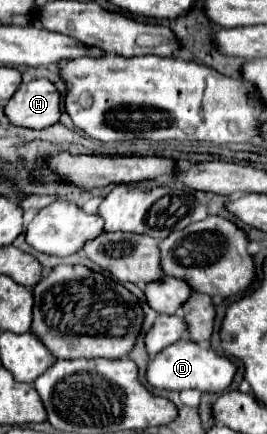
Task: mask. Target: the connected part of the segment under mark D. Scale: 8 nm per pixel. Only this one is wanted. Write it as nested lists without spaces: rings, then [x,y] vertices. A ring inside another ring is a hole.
[[[180,339],[152,357],[146,369],[146,381],[156,389],[170,389],[170,391],[198,389],[198,391],[222,393],[232,383],[234,373],[236,373],[236,367],[228,357],[216,355],[212,349],[208,347],[204,349],[198,343],[190,343],[188,339]]]

